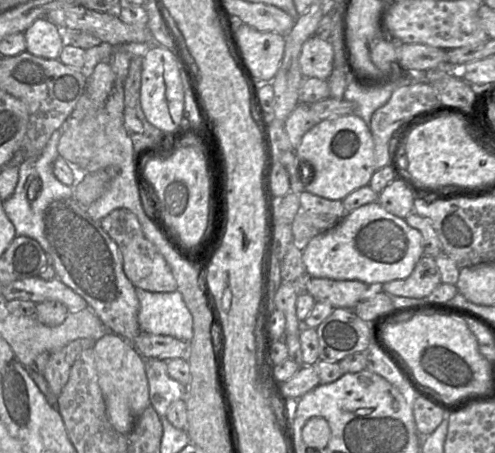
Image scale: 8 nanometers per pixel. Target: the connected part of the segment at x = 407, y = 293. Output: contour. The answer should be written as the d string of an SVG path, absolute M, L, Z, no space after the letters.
M423 255L407 278L383 283L382 290L388 295L425 299L440 283L434 258Z

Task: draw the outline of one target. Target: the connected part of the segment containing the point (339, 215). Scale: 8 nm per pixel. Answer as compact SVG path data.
M308 191L299 195L300 206L317 231L328 231L347 214L341 200L330 200Z

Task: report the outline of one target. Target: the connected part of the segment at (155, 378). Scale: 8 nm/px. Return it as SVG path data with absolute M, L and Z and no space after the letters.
M144 358L144 368L150 403L158 416L166 416L172 402L185 398L186 386L169 376L165 360Z

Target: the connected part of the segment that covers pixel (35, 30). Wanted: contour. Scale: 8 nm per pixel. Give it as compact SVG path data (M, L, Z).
M47 18L37 19L25 32L26 51L45 59L59 59L65 33Z

